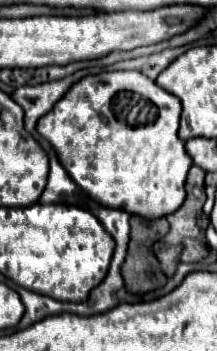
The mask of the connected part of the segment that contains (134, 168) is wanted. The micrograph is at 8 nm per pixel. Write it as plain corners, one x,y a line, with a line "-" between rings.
101,72
75,82
65,98
61,98
49,114
39,118
37,132
55,148
67,174
97,204
123,208
129,214
157,220
175,212
183,204
185,178
193,164
185,152
183,140
177,136
179,116
181,102
177,96
165,92
147,76
139,72

